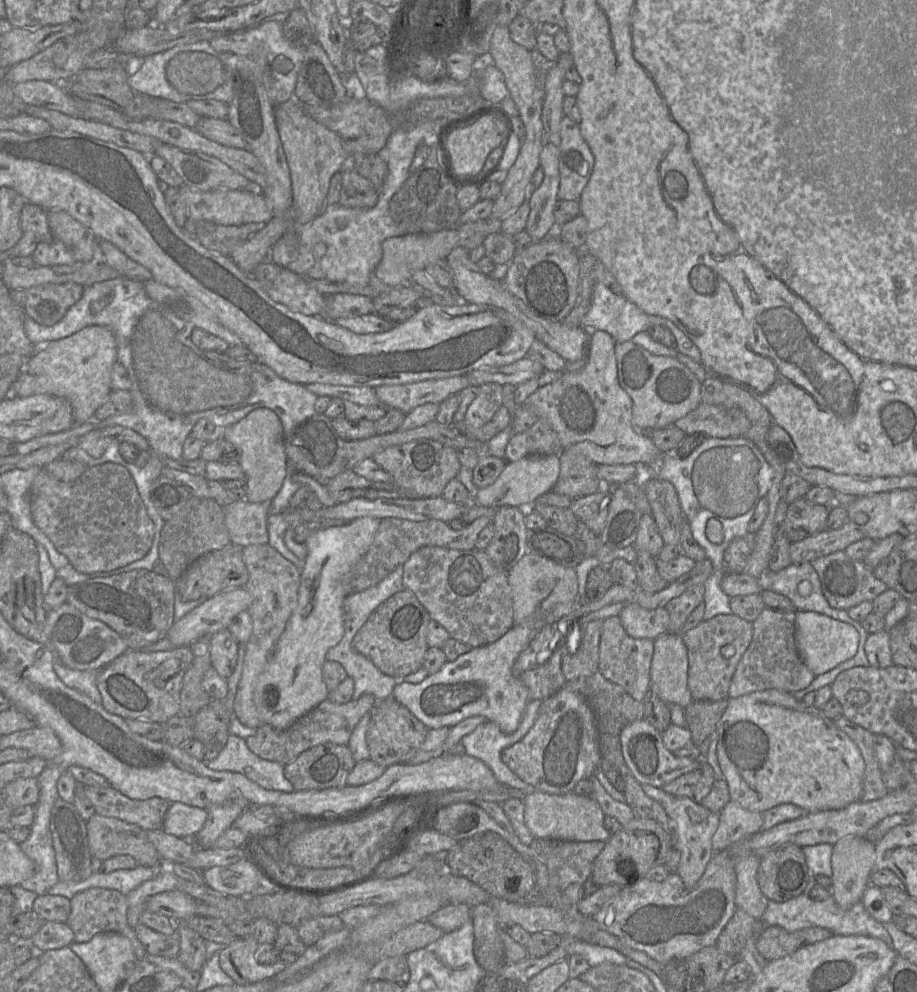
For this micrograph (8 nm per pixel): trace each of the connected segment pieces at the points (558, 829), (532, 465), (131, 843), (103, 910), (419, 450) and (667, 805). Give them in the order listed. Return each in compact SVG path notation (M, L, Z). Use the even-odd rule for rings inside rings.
M536 790L524 796L523 804L524 822L534 838L606 842L611 836L603 824L605 814L593 797L573 792L556 795Z
M559 455L529 456L518 461L507 462L503 472L490 486L480 489L473 498L472 504L483 507L499 508L511 506L525 508L537 499L552 491L560 474Z
M96 813L87 821L87 833L92 857L105 861L114 856L129 855L141 866L162 865L146 831L136 824Z
M94 887L77 893L71 898L71 912L66 921L74 933L74 941L85 943L96 934L102 932L116 932L128 937L132 943L137 959L145 959L147 951L138 940L135 929L127 921L127 897L117 890Z
M431 439L388 447L376 453L372 459L391 475L392 482L403 491L403 497L408 499L441 496L448 482L457 477L462 467L456 449Z
M648 784L641 785L643 792L648 797L658 802L665 809L671 820L673 846L675 846L681 854L680 863L676 872L687 888L694 887L703 876L705 869L714 854L712 838L719 825L720 813L712 812L702 804L697 804L689 798L678 797L666 793L662 788L656 788Z

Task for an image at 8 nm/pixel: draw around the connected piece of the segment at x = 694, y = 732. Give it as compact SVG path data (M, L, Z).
M728 700L720 701L692 701L684 714L687 728L690 730L694 745L700 747L702 743L716 730L728 705Z

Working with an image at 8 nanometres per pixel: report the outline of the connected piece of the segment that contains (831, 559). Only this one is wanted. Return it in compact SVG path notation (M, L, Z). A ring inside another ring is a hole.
M837 551L816 558L810 563L819 576L825 598L830 606L835 609L848 610L863 601L872 602L878 595L888 589L883 582L874 576L873 570L868 568L863 561L849 558L844 551Z

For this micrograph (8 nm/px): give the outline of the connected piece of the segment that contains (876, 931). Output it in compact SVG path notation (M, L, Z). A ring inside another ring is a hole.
M802 893L785 902L769 900L762 920L767 926L780 926L788 932L795 932L809 927L822 927L837 935L865 935L879 938L893 946L892 935L887 930L888 925L874 918L859 901L849 908L838 905L833 895L826 900L816 901L808 893Z

